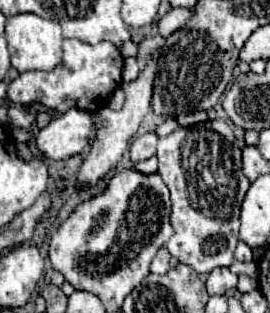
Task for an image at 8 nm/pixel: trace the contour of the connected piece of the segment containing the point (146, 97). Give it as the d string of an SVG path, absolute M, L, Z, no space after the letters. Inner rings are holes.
M150 56L146 62L146 68L140 70L140 76L136 80L132 80L132 84L122 84L122 90L126 94L126 102L122 106L122 110L114 112L110 108L102 108L96 114L104 120L104 128L100 128L100 136L96 136L96 140L92 142L92 150L88 154L88 158L82 164L80 176L78 176L78 188L80 186L90 186L90 184L98 184L100 180L106 180L110 172L116 170L116 166L120 164L120 158L124 154L124 150L128 148L128 142L132 140L132 136L136 134L142 118L150 112L150 98L152 98L152 84L154 84L154 76L156 76L156 58Z

